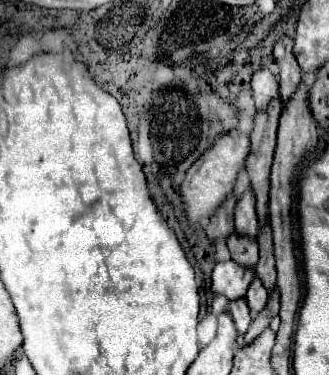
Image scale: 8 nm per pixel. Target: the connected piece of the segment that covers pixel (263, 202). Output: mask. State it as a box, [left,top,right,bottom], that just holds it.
[247,96,281,226]

